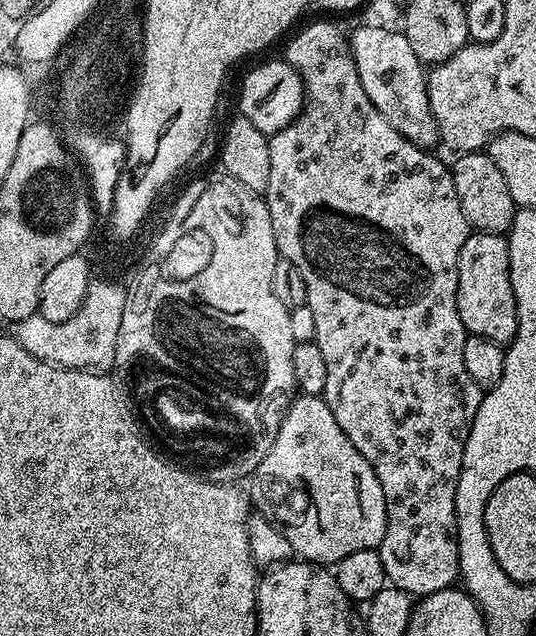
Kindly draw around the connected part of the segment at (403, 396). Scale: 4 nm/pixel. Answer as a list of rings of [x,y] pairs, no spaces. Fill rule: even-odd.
[[[312,22],[309,26],[302,26],[291,35],[293,38],[289,40],[282,58],[289,62],[302,80],[304,106],[289,126],[268,139],[270,184],[266,184],[262,197],[268,203],[279,257],[294,264],[306,284],[306,302],[310,312],[314,312],[314,340],[326,363],[326,388],[322,395],[324,403],[330,412],[334,412],[334,420],[338,420],[338,428],[346,432],[350,444],[354,444],[354,448],[358,448],[358,452],[362,452],[362,456],[372,465],[374,476],[378,476],[378,484],[382,484],[386,500],[386,532],[380,541],[378,553],[385,579],[413,596],[442,592],[455,587],[460,578],[454,496],[462,472],[466,436],[470,436],[470,428],[474,424],[482,397],[478,384],[470,380],[470,372],[466,372],[466,364],[462,361],[462,344],[466,344],[468,334],[458,316],[456,303],[458,256],[462,252],[462,244],[466,244],[470,227],[466,216],[462,216],[462,204],[458,204],[458,192],[454,192],[452,172],[446,162],[444,166],[443,160],[435,158],[431,149],[406,140],[406,136],[402,136],[402,132],[392,127],[390,120],[386,120],[386,116],[382,116],[382,112],[370,104],[370,96],[366,96],[362,80],[358,80],[358,68],[354,64],[349,35],[343,34],[332,22]]]

